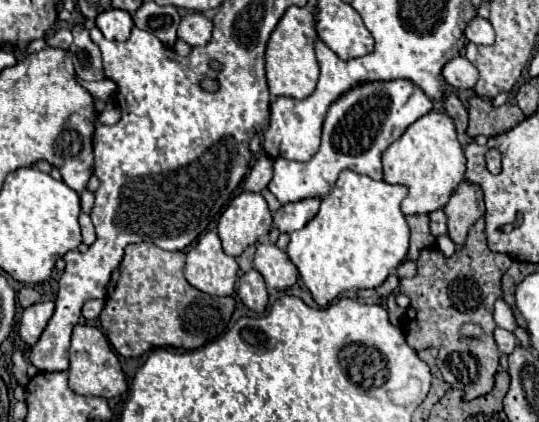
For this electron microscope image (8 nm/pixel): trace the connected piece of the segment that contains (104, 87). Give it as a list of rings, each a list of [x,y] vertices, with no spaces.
[[[76,75],[76,80],[98,100],[108,103],[113,102],[116,98],[117,86],[108,78],[96,82],[86,82]]]

